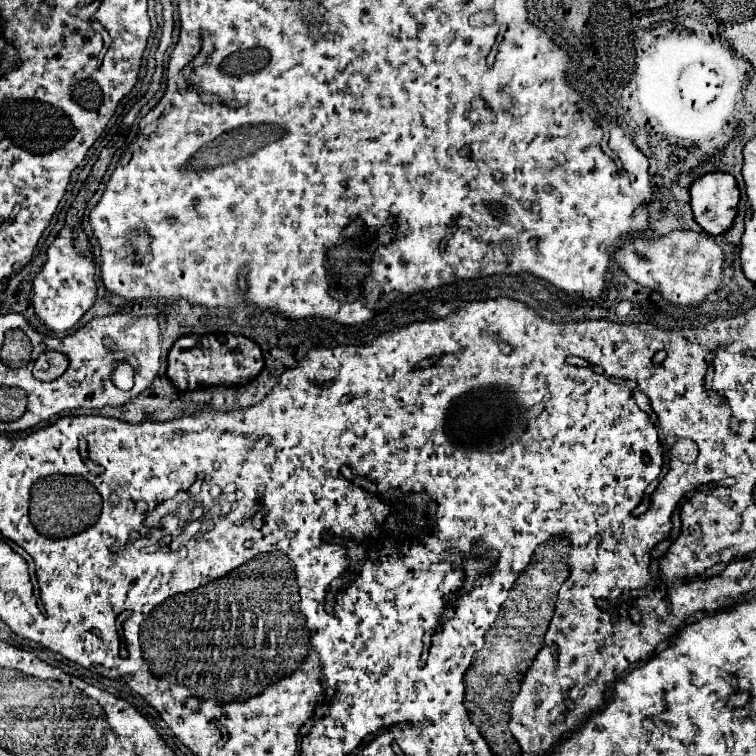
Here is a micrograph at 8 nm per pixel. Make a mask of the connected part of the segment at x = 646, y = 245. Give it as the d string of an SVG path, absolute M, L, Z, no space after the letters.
M672 230L656 240L638 238L618 248L614 256L630 280L662 292L662 296L672 304L698 304L716 294L722 284L724 254L720 246L710 236L692 230Z

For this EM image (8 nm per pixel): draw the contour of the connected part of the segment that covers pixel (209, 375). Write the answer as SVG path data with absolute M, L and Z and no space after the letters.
M186 334L180 336L168 352L168 378L182 392L206 388L212 384L246 384L254 376L258 376L264 366L262 350L254 340L242 334Z

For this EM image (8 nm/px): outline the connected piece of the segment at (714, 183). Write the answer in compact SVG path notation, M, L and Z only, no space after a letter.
M708 172L690 186L690 206L694 220L712 236L730 230L740 192L732 174Z

